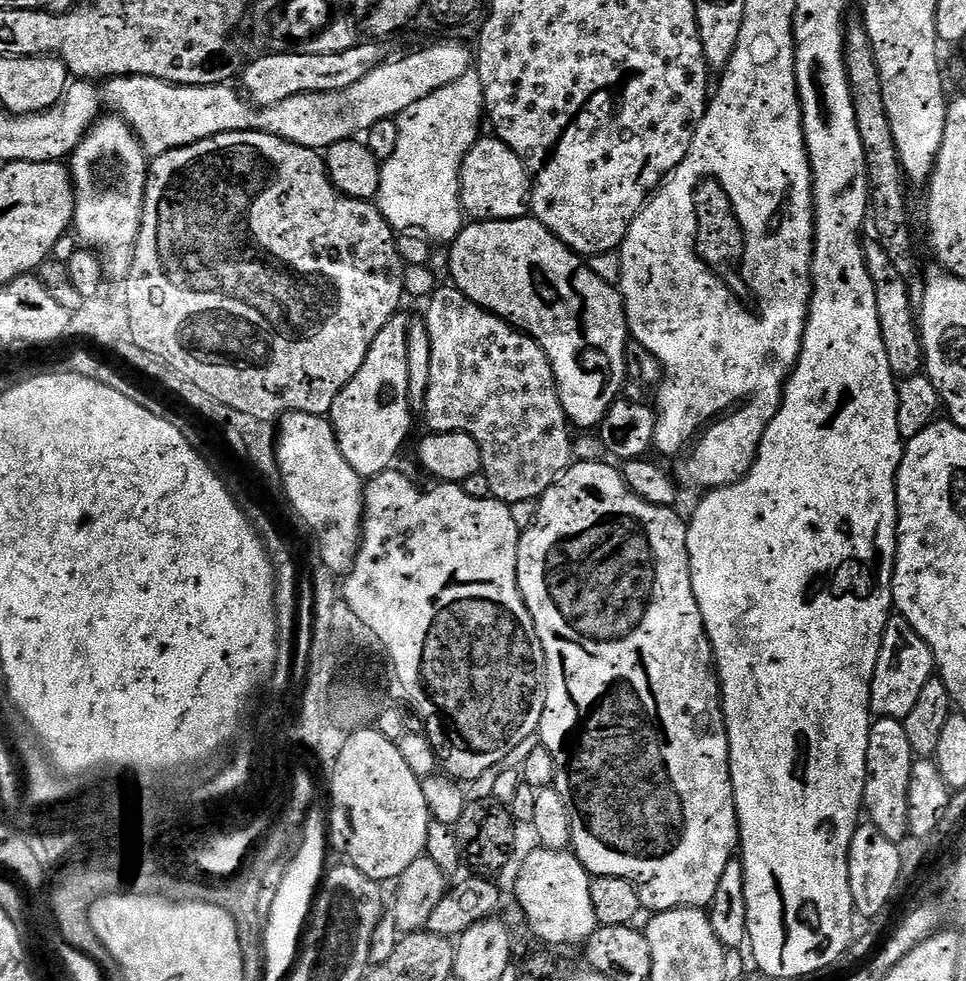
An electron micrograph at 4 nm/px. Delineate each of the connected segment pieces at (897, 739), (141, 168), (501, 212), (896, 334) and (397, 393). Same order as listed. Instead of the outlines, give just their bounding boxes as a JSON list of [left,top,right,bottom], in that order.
[[863,717,916,844],[70,115,150,282],[460,138,532,221],[864,238,924,381],[330,314,412,478]]

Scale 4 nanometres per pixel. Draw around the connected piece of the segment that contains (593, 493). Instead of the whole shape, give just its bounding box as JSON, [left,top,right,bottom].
[518,460,740,914]

